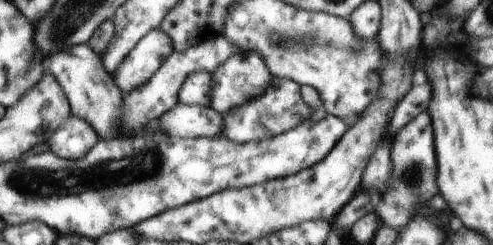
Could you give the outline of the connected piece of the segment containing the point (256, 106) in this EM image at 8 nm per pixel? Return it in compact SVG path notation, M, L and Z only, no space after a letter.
M272 76L264 94L220 114L223 122L221 135L238 144L263 141L302 124L311 111L312 109L308 108L302 100L301 86L298 83L287 78Z

